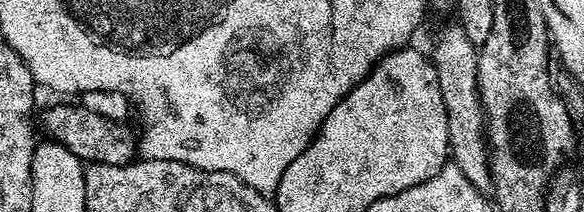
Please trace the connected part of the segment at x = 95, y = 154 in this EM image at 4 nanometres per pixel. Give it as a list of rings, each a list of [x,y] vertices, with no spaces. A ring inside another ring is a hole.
[[[82,104],[75,106],[51,106],[43,114],[43,130],[48,139],[60,142],[73,156],[77,156],[85,164],[109,164],[110,166],[126,166],[136,157],[137,134],[130,130],[127,122],[114,122],[105,116],[97,116],[97,112],[89,112]]]

